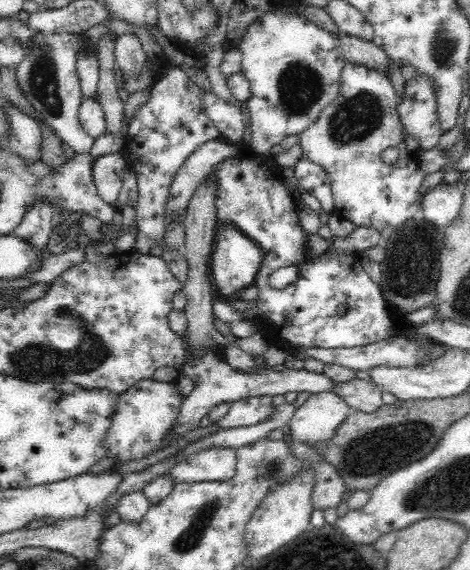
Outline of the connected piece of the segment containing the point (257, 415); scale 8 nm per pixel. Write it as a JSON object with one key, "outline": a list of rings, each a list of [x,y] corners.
{"outline":[[[253,396],[240,399],[231,403],[228,414],[215,425],[223,429],[252,426],[264,422],[274,410],[275,407],[272,405],[271,396]]]}

